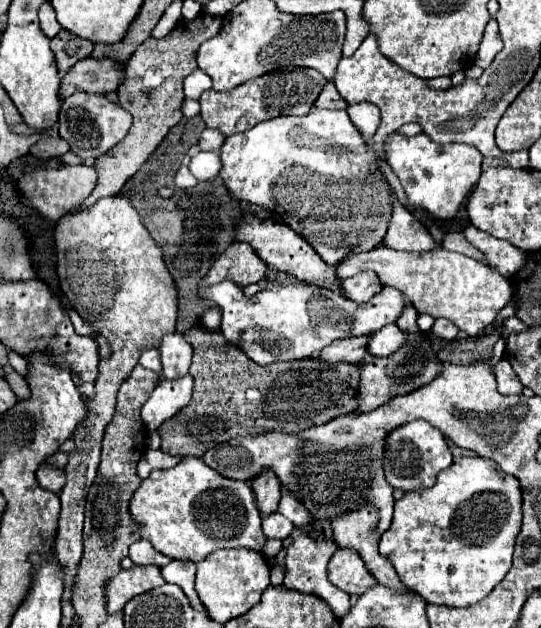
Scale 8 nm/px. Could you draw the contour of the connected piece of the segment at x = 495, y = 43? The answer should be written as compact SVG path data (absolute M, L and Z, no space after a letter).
M491 19L487 23L483 41L481 41L479 51L477 51L477 57L475 57L475 63L485 69L487 63L491 63L493 57L501 51L501 47L503 47L503 41L501 41L501 35L499 35L499 29L497 29L497 21Z

